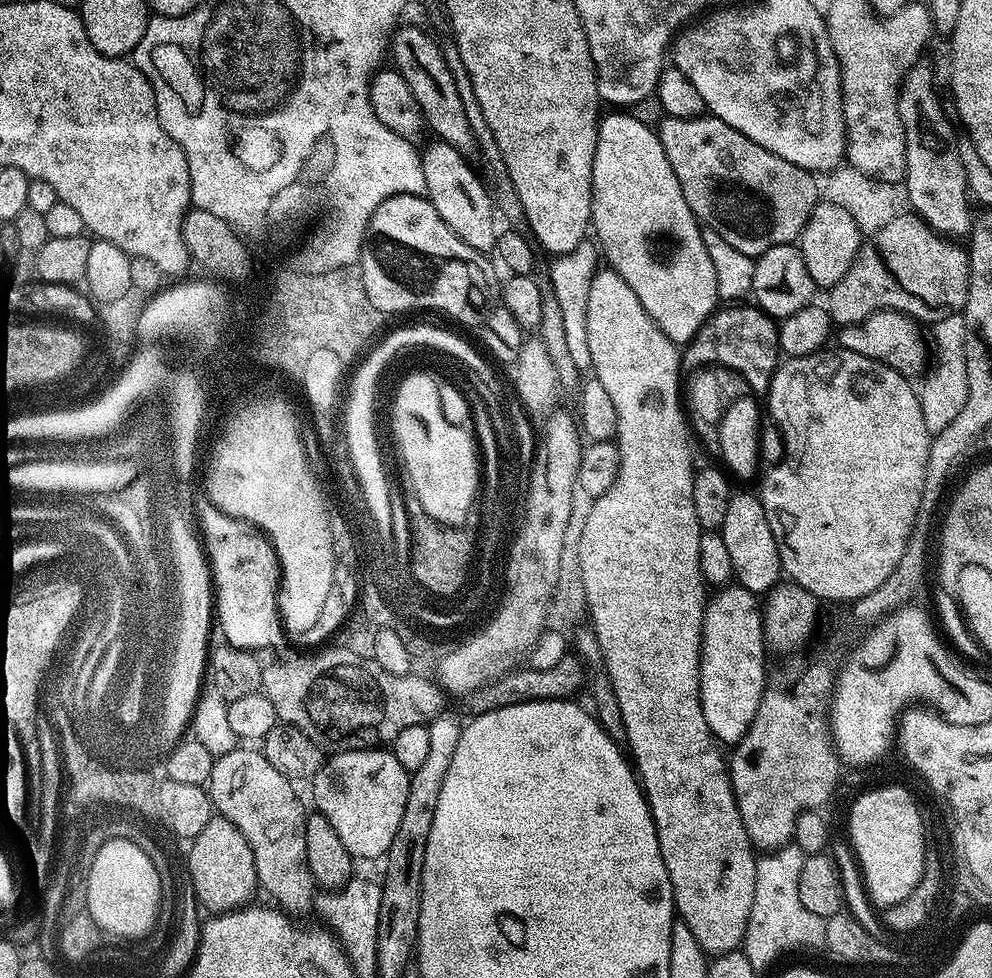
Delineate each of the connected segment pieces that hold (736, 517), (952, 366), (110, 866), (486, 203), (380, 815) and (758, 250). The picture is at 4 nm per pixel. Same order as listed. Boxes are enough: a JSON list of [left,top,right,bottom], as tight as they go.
[[719,491,781,594],[918,315,968,434],[88,840,162,941],[420,139,498,254],[311,748,409,861],[658,114,818,258]]

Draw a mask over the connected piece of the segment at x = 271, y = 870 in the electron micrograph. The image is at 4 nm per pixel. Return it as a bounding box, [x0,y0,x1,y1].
[206,746,318,917]

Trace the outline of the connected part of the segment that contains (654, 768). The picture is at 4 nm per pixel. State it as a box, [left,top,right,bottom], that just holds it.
[578,270,757,958]

